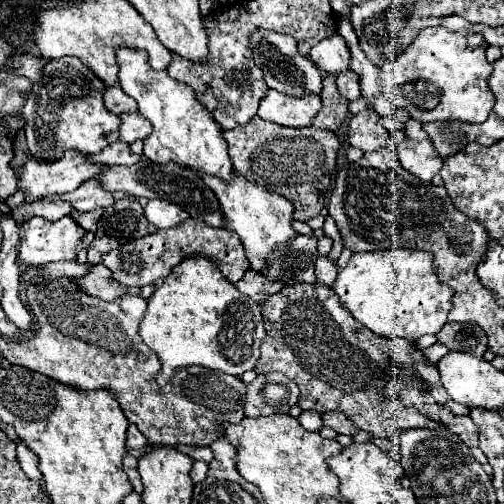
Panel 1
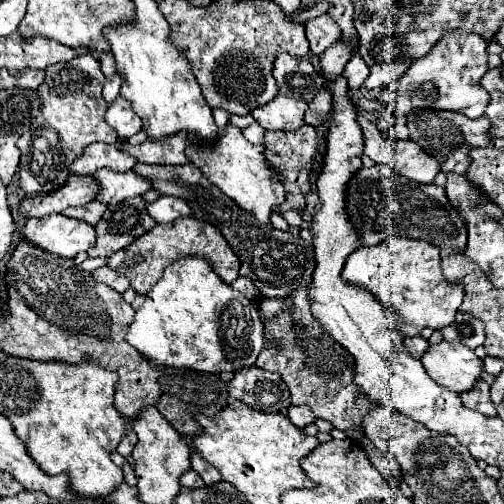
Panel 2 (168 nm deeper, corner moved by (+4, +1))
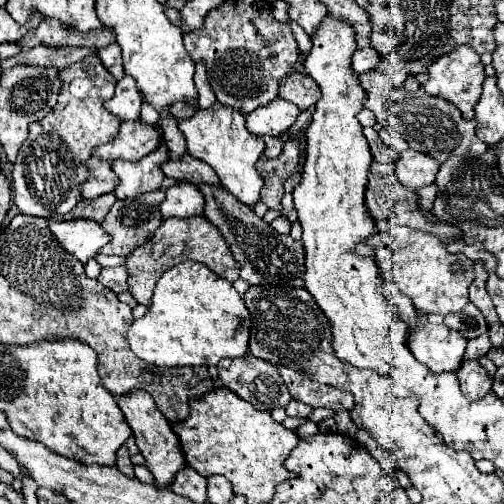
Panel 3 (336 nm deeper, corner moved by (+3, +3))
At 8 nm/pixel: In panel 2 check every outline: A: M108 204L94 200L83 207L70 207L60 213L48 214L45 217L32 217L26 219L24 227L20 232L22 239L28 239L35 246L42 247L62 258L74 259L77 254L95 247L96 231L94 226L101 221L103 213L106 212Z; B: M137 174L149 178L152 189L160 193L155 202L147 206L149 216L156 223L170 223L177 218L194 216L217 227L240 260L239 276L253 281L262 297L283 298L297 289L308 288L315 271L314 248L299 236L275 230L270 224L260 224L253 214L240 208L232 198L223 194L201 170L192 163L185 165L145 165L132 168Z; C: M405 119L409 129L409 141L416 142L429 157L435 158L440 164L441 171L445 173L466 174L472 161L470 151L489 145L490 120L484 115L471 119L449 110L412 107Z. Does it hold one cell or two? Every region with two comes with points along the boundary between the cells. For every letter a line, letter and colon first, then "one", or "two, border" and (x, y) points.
A: two, border (60, 213), (81, 219), (93, 226)
B: two, border (160, 195), (167, 194), (181, 197), (188, 204), (192, 214)
C: one

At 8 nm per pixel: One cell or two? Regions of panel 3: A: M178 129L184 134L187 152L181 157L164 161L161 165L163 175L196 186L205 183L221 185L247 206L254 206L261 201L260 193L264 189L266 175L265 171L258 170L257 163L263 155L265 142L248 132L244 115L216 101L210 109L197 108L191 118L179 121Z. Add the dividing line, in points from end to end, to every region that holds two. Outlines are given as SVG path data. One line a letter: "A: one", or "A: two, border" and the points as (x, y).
A: two, border (187, 150), (194, 157), (202, 159), (212, 169), (221, 184)

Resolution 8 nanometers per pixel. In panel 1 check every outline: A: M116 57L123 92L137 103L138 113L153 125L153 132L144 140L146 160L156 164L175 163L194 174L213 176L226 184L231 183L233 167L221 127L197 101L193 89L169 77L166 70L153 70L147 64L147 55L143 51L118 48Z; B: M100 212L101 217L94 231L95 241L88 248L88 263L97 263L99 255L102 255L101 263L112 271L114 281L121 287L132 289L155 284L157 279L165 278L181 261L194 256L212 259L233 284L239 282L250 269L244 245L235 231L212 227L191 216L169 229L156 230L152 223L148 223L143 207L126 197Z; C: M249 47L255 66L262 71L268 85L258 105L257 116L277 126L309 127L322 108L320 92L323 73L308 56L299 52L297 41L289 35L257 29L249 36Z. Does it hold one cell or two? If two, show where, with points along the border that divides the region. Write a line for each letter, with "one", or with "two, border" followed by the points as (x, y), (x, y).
A: one
B: two, border (155, 230), (145, 236), (134, 238), (106, 252), (102, 256)
C: two, border (268, 88), (270, 87), (296, 96), (306, 92), (319, 94)

